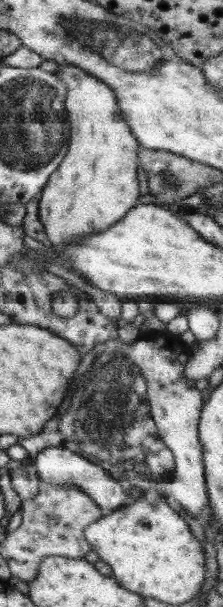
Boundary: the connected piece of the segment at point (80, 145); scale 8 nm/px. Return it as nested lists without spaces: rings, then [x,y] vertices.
[[[59,64],[54,74],[67,86],[64,104],[71,130],[70,148],[41,191],[38,216],[44,225],[45,242],[63,246],[71,244],[73,238],[111,228],[136,207],[140,196],[136,160],[141,147],[107,83],[74,64]]]

